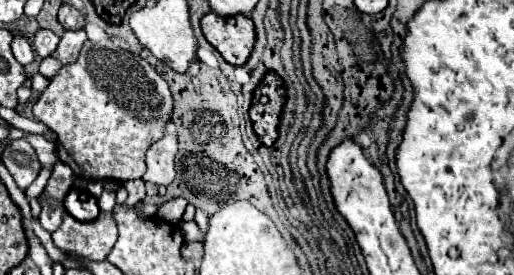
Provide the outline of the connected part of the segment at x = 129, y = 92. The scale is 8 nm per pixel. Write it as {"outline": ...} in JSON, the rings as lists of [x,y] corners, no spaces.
{"outline":[[[107,38],[97,44],[87,40],[77,62],[61,66],[61,70],[49,78],[49,86],[41,92],[39,100],[33,106],[33,116],[57,134],[57,156],[63,164],[71,166],[77,178],[85,182],[125,182],[141,178],[145,174],[145,152],[155,140],[161,138],[163,128],[171,118],[171,110],[173,98],[167,82],[153,70],[153,66],[141,56],[119,48]]]}

